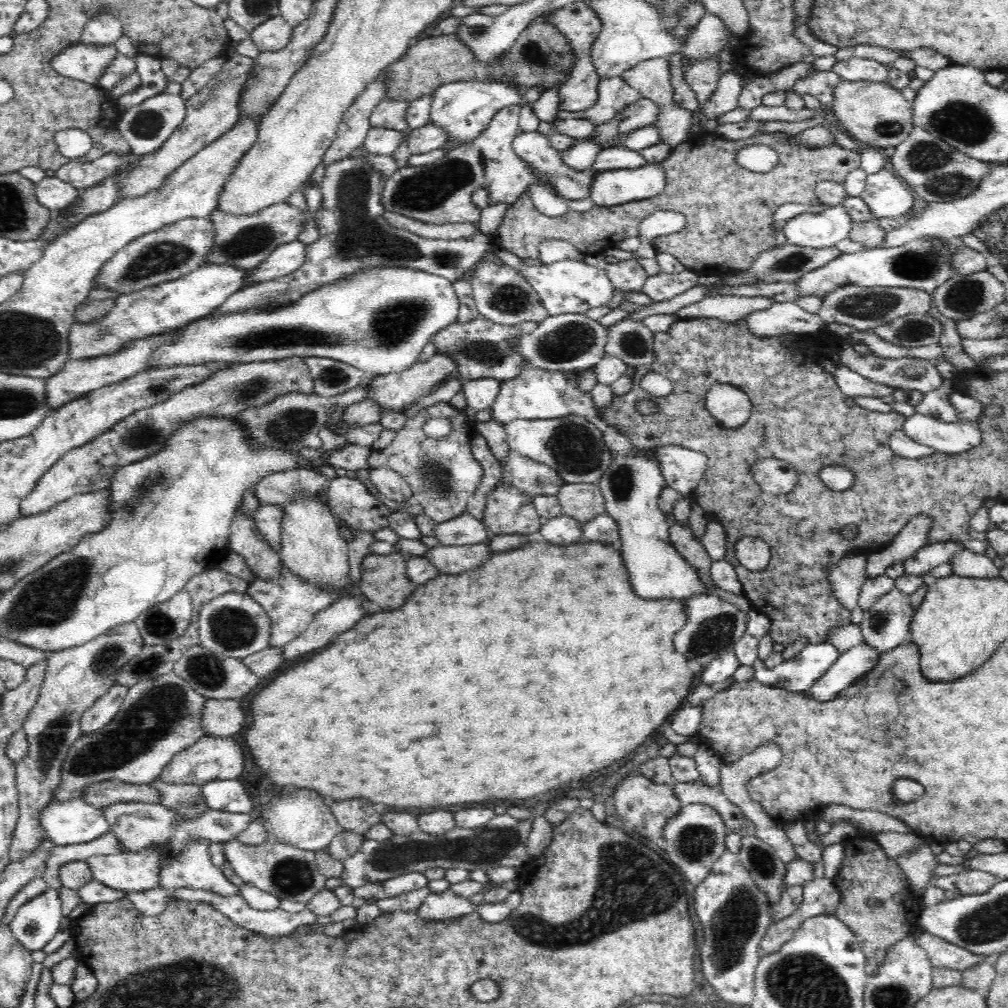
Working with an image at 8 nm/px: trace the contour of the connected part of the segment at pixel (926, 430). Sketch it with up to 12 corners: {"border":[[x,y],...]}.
{"border":[[918,412],[903,429],[941,453],[966,452],[982,438],[976,421],[940,422]]}

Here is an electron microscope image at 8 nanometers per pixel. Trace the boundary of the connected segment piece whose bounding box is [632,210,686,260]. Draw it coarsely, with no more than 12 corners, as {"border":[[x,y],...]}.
{"border":[[656,210],[640,223],[641,245],[632,258],[654,260],[652,240],[680,232],[686,215]]}

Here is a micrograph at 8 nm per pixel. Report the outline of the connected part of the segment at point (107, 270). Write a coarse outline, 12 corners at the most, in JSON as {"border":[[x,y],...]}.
{"border":[[211,217],[187,218],[133,240],[93,289],[119,296],[208,264]]}

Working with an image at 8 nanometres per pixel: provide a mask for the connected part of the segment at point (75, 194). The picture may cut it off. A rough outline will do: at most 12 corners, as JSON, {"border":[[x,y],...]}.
{"border":[[46,176],[35,185],[38,202],[53,213],[77,202],[73,184]]}

